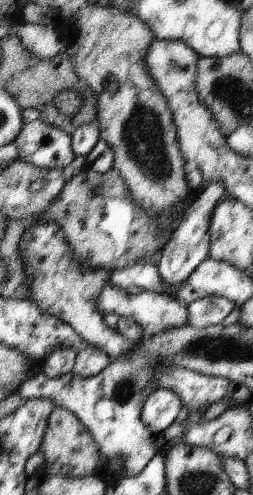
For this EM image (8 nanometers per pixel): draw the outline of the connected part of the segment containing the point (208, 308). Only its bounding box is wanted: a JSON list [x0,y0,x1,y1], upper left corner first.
[187,297,237,329]

